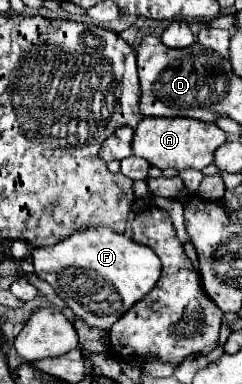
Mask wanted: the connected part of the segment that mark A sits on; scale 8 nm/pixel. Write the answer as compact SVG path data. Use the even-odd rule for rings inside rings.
M144 117L138 127L134 129L132 151L136 157L150 161L154 167L160 169L198 169L202 171L206 165L214 161L214 151L226 143L226 133L218 129L214 123L200 123L198 119L188 117Z

